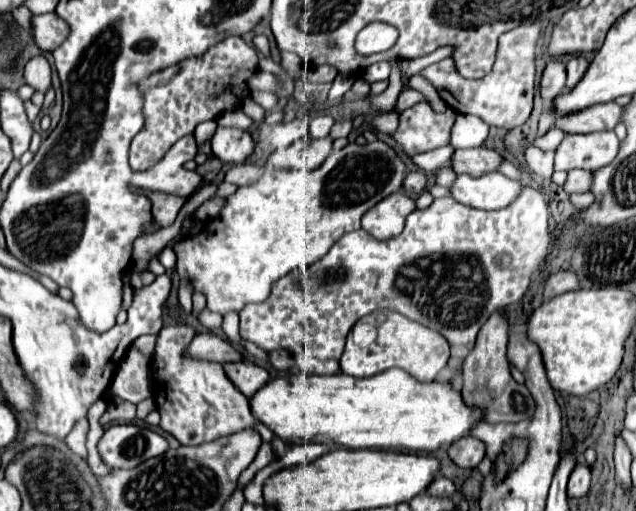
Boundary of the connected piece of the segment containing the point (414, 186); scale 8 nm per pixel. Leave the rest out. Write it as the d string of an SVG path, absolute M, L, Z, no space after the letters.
M417 171L417 173L407 173L407 179L403 179L403 191L407 195L419 195L425 189L427 177L425 173Z

